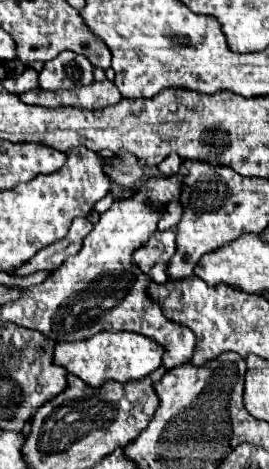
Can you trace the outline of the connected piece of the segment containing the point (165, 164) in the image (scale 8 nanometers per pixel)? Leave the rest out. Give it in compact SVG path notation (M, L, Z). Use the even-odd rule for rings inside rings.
M169 154L161 164L159 164L159 170L165 174L165 176L173 176L177 174L181 168L181 158L177 154Z

